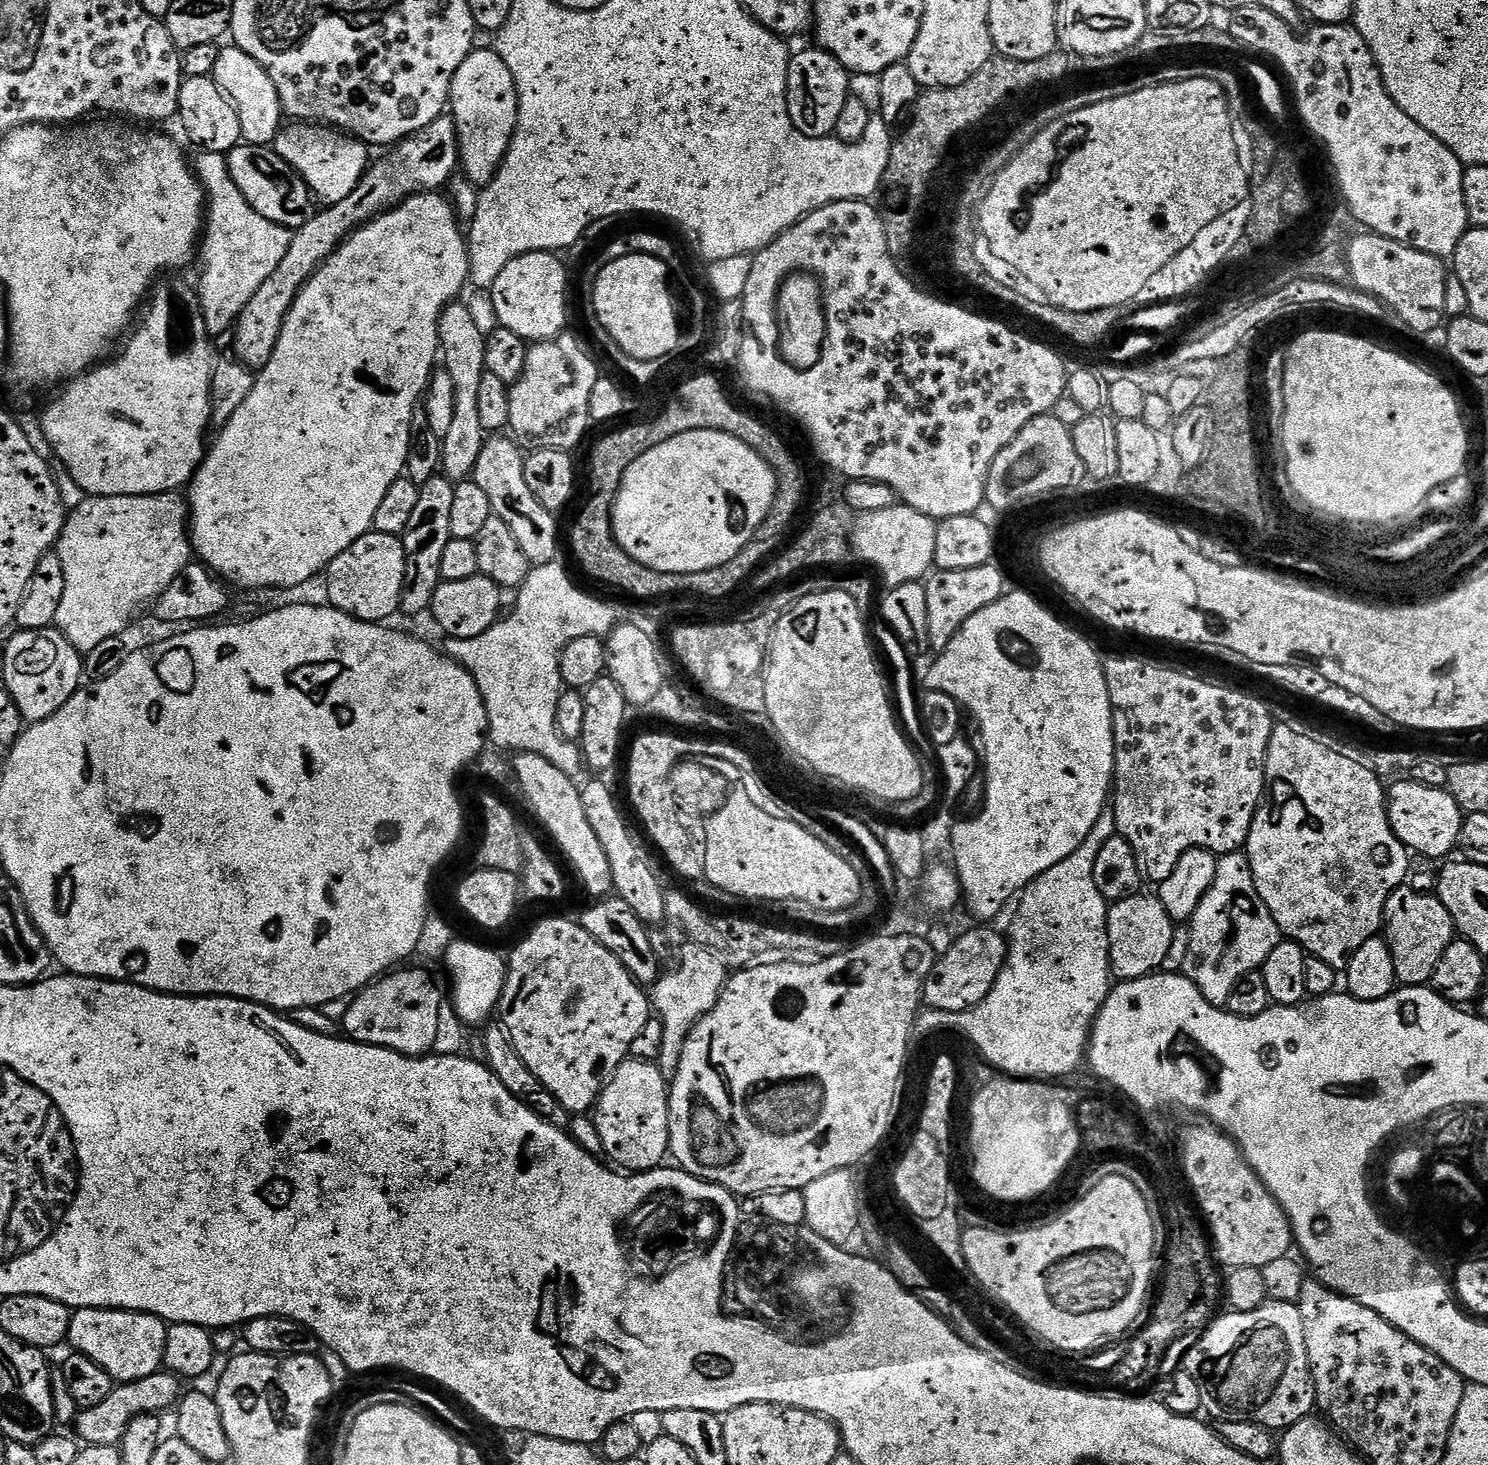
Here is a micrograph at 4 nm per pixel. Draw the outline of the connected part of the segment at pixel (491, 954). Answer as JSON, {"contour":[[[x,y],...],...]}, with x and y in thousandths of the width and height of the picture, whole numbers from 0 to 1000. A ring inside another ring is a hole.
{"contour":[[[304,641],[298,653],[301,657],[301,666],[304,668],[302,683],[307,689],[307,694],[313,700],[323,699],[325,700],[331,696],[339,677],[340,655],[331,647],[325,644],[319,644],[317,642]]]}

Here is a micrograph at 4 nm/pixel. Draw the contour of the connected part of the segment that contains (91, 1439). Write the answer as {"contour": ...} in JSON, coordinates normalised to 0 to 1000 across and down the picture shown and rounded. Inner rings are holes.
{"contour":[[[108,935],[101,938],[98,941],[92,942],[84,942],[79,944],[69,957],[66,957],[63,961],[57,961],[51,967],[50,977],[57,986],[74,987],[80,986],[81,982],[85,979],[85,973],[90,971],[93,967],[104,967],[110,965],[113,960],[120,956],[122,952],[122,940],[116,939],[112,935]],[[116,958],[116,959],[115,959]]]}

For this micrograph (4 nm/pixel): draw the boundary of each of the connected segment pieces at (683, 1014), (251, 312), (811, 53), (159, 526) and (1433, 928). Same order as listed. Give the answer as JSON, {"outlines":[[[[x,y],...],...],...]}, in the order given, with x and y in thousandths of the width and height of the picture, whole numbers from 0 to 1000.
{"outlines":[[[[464,643],[460,644],[459,646],[456,661],[446,664],[437,677],[440,693],[446,698],[442,726],[444,732],[450,739],[456,733],[456,725],[463,706],[468,701],[468,698],[483,684],[491,666],[490,659],[485,657],[482,650],[478,650],[476,647]]],[[[297,78],[279,92],[268,97],[261,104],[258,108],[254,110],[252,109],[248,113],[241,127],[229,138],[214,143],[205,154],[197,158],[195,171],[192,171],[189,180],[184,184],[184,187],[181,187],[181,190],[179,190],[179,192],[176,192],[176,195],[173,195],[171,203],[165,206],[163,214],[159,218],[158,242],[165,251],[174,253],[179,250],[179,247],[181,247],[181,242],[184,242],[184,236],[187,236],[192,214],[195,209],[198,209],[204,194],[240,156],[256,145],[268,141],[270,137],[276,134],[295,130],[301,126],[308,115],[309,101],[306,85],[303,78]]],[[[545,31],[541,35],[532,39],[530,42],[530,77],[536,89],[542,93],[558,94],[563,86],[563,80],[566,78],[566,72],[569,72],[571,63],[571,51],[557,35],[550,31]]],[[[120,335],[95,339],[59,339],[45,350],[43,361],[37,377],[42,381],[44,403],[39,414],[37,428],[55,446],[63,444],[71,435],[86,431],[91,417],[99,411],[104,411],[130,384],[126,342]]],[[[947,605],[938,606],[930,619],[930,630],[929,631],[929,641],[933,643],[933,648],[937,654],[937,662],[939,670],[944,673],[957,673],[962,670],[964,660],[971,651],[972,647],[977,641],[977,631],[974,627],[974,621],[969,618],[968,612],[964,610],[959,612],[957,609],[951,609]]]]}

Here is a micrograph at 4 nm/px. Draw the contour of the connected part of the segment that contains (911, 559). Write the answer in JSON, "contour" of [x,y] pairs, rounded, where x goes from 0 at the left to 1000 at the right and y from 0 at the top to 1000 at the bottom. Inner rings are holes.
{"contour":[[[603,343],[595,348],[581,349],[575,356],[571,369],[574,377],[576,377],[583,385],[587,385],[594,392],[595,399],[597,401],[603,401],[609,397],[618,397],[627,390],[628,388],[628,370],[629,369],[630,356],[622,351],[611,347],[607,343]]]}

